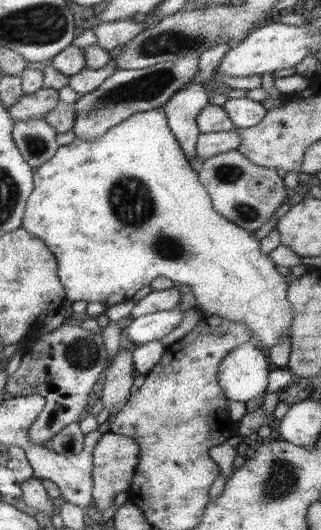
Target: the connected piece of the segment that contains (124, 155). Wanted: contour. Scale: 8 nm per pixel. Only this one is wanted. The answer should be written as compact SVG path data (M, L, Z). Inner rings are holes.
M161 108L130 115L124 121L108 128L108 131L97 139L80 140L75 137L69 144L57 146L54 155L49 161L42 162L33 175L33 188L26 200L20 228L28 231L30 235L34 235L36 239L40 239L54 255L54 259L58 263L58 281L64 287L65 299L68 301L86 301L87 303L98 301L107 309L114 303L128 301L138 289L148 286L154 278L162 276L173 281L174 285L188 285L196 301L195 308L201 313L205 313L206 316L215 316L232 324L244 325L251 338L255 340L255 344L259 344L264 349L276 346L287 331L289 335L293 319L292 307L286 300L289 282L286 282L286 277L278 273L276 265L271 262L268 255L260 252L259 241L254 238L253 233L224 219L224 216L212 209L210 195L198 181L198 170L193 168L184 157L176 137L168 129L166 117Z

